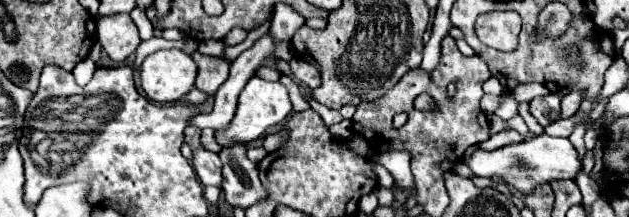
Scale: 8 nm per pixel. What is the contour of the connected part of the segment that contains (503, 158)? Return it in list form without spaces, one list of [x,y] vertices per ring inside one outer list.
[[[545,133],[533,137],[533,139],[525,141],[525,143],[505,145],[505,147],[501,147],[497,151],[477,149],[477,151],[473,151],[471,157],[467,157],[465,163],[479,177],[501,175],[505,179],[505,183],[509,183],[511,187],[519,189],[525,195],[529,195],[535,185],[547,183],[551,179],[575,179],[577,173],[581,173],[581,169],[583,169],[579,153],[577,153],[577,149],[573,147],[573,143],[569,139],[549,137]]]

